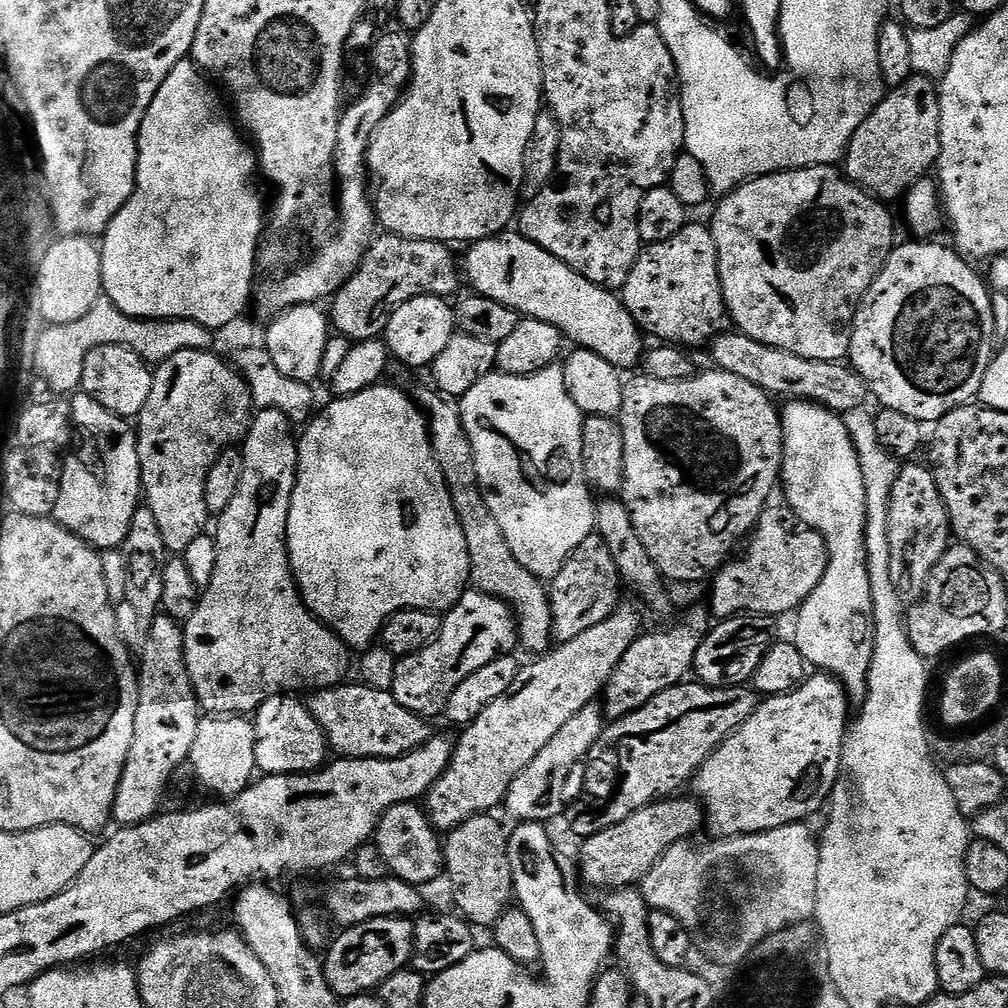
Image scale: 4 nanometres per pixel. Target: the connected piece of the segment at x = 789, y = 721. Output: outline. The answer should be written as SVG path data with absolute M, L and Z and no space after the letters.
M827 674L809 675L792 692L761 699L754 714L720 743L694 777L695 795L704 805L709 837L729 840L732 836L749 836L778 826L811 821L811 816L829 803L836 781L842 775L840 760L850 731L848 708L850 701L844 687Z

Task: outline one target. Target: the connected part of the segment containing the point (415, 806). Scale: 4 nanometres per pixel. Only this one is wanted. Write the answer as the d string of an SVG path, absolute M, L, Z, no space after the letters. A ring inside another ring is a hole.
M419 803L399 804L386 810L376 828L374 843L382 850L389 873L408 884L429 884L439 880L445 871L441 833L432 827L427 811Z

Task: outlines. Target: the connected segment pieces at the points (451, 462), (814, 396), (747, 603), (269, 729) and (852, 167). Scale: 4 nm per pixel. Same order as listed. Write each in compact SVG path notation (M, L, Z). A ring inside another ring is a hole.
M435 387L420 388L414 392L414 399L420 405L428 421L428 436L432 439L434 458L440 463L442 478L450 490L450 498L454 502L454 510L458 514L458 522L462 522L462 534L466 534L466 554L470 554L470 584L477 592L488 592L497 596L499 600L507 602L516 617L518 640L524 644L532 654L543 654L553 647L552 635L552 602L549 589L545 581L539 580L518 558L514 558L514 550L510 550L510 542L506 542L506 534L502 534L502 526L498 526L494 514L490 514L490 506L486 506L484 495L478 482L478 466L474 466L474 446L470 446L470 438L464 429L459 403L453 402L449 397L441 394Z
M725 330L714 337L710 345L712 360L719 371L726 374L738 374L738 378L746 378L746 382L754 382L763 392L773 397L799 398L809 400L811 404L821 404L831 412L843 414L855 408L865 407L869 399L868 383L856 373L855 368L847 363L818 362L810 358L798 358L798 354L790 354L786 350L778 350L774 346L766 346L762 342L754 342L739 330Z
M765 507L760 514L760 519L747 541L748 553L741 560L725 563L715 573L712 584L712 604L710 612L713 617L727 618L741 614L759 614L779 618L783 612L795 613L806 598L822 582L822 574L828 565L828 545L823 536L815 528L805 526L798 519L795 512L787 507Z
M292 694L270 698L254 713L256 767L266 776L311 774L323 767L330 756L328 738L314 722L307 703Z
M913 74L902 86L885 91L884 101L858 126L842 161L843 171L848 179L885 202L899 201L919 180L925 179L935 169L940 156L940 90L931 76Z

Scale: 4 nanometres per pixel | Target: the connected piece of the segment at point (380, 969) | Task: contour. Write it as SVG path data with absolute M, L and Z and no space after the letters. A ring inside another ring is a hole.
M391 916L343 929L339 933L341 936L333 942L328 957L325 955L322 960L326 982L341 998L363 996L379 989L395 972L409 967L413 927L411 919Z

